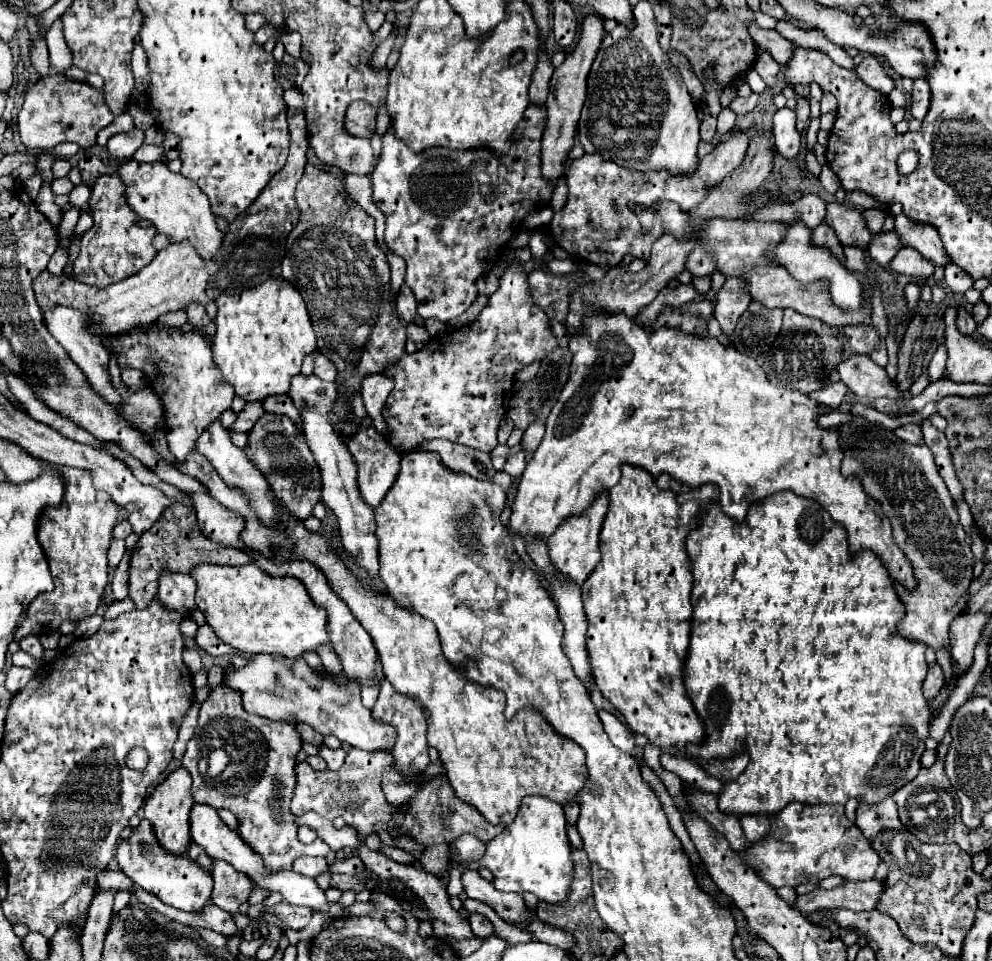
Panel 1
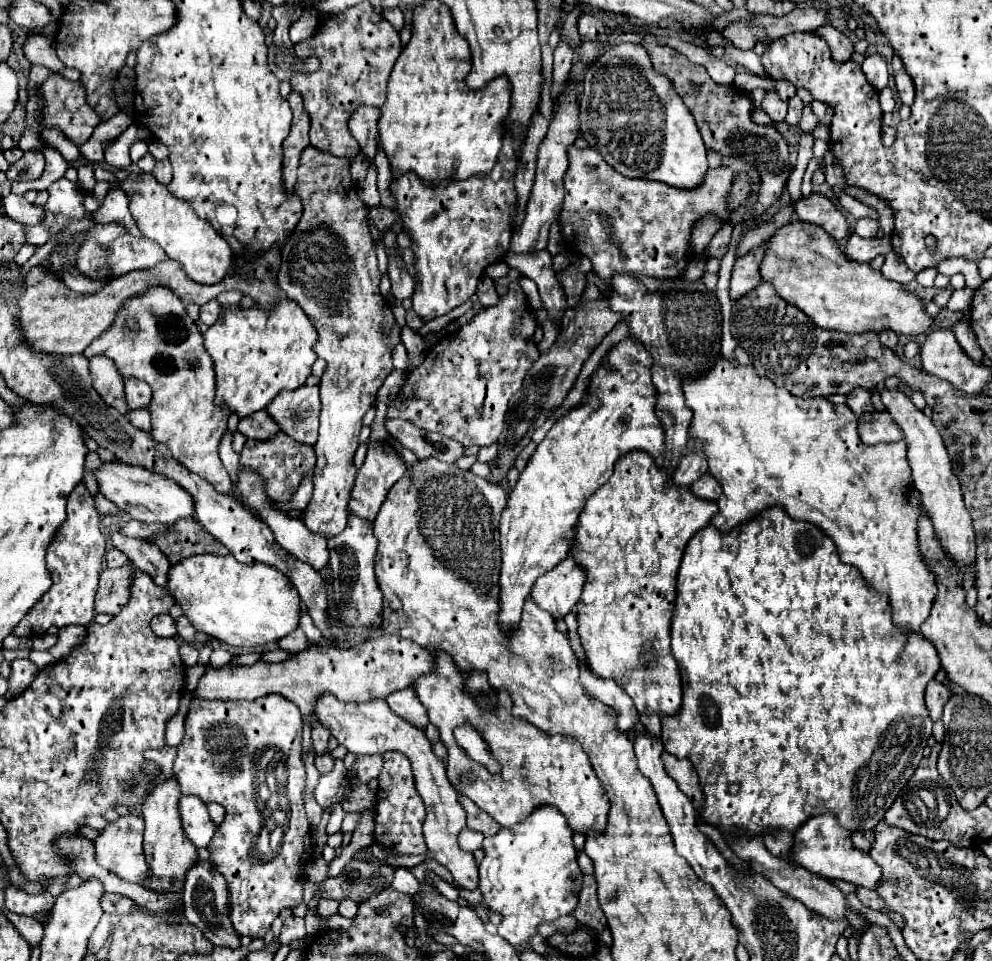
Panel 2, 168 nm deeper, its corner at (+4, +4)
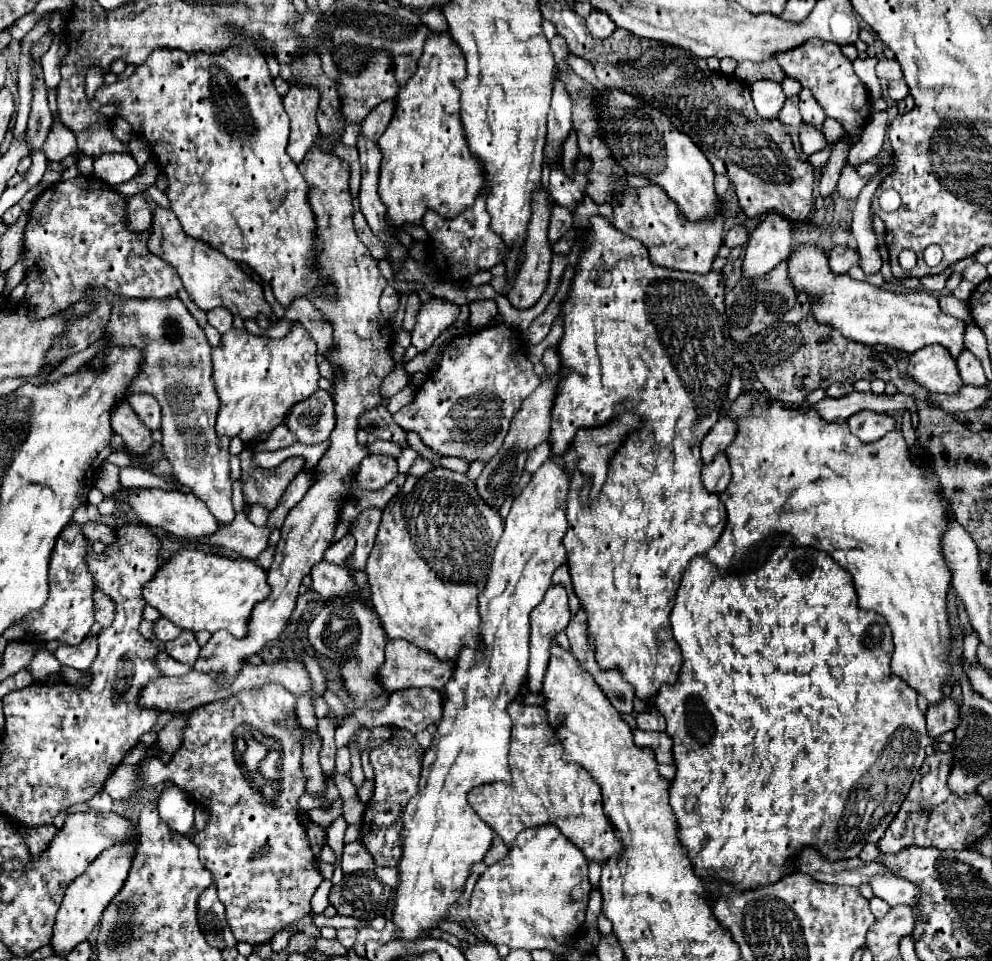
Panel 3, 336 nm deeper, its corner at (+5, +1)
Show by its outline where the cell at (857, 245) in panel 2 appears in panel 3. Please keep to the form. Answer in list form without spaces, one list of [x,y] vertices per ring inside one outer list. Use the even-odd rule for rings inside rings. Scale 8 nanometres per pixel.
[[[833,247],[829,253],[829,267],[835,275],[845,275],[851,265],[859,263],[859,255],[851,247]]]

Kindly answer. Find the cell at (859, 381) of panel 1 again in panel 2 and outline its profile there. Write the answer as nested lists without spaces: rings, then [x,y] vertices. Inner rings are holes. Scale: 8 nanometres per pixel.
[[[882,388],[880,400],[904,432],[904,442],[908,444],[908,464],[912,468],[912,480],[914,480],[914,486],[918,488],[918,492],[922,496],[924,510],[928,512],[928,516],[934,522],[934,530],[936,530],[936,536],[942,542],[942,548],[948,552],[948,556],[952,556],[956,560],[956,564],[960,568],[974,564],[974,560],[976,560],[976,538],[974,538],[974,530],[972,530],[972,518],[966,512],[966,506],[964,506],[964,500],[962,500],[962,490],[960,490],[958,478],[952,472],[950,458],[946,454],[942,436],[934,428],[932,420],[926,418],[912,404],[912,400],[904,392],[900,392],[898,388],[894,388],[894,390]]]

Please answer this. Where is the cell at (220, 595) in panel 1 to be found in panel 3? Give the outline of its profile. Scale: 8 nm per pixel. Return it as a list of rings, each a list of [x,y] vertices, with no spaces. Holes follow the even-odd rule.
[[[181,549],[173,557],[169,557],[159,569],[157,575],[145,585],[145,601],[147,605],[155,607],[165,619],[175,623],[181,629],[193,629],[193,631],[209,631],[215,633],[219,629],[227,629],[233,637],[245,637],[249,615],[255,603],[263,601],[269,595],[267,585],[267,573],[261,569],[255,561],[249,559],[229,559],[215,553],[205,553],[203,549]]]

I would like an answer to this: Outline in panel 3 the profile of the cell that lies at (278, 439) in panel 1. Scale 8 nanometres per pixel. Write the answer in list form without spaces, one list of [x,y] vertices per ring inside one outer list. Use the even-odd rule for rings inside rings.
[[[289,457],[273,469],[263,469],[255,461],[241,461],[241,481],[247,505],[263,505],[273,511],[287,485],[305,467],[303,457]]]

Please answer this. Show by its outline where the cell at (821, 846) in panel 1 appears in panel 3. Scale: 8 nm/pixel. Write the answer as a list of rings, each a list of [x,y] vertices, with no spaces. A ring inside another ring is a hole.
[[[893,875],[887,877],[873,877],[871,883],[875,897],[881,897],[891,907],[893,905],[913,905],[917,903],[917,885],[909,883],[907,879],[897,879]]]

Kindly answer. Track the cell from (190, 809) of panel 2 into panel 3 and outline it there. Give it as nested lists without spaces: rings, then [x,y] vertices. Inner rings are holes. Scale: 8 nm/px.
[[[169,785],[161,791],[157,801],[159,817],[163,823],[167,823],[169,829],[185,835],[193,827],[193,811],[195,805],[189,799],[185,791],[181,791],[177,785]]]

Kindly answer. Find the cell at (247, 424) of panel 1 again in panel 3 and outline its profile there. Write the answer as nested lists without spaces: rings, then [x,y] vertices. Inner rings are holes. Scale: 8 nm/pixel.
[[[281,425],[281,427],[277,427],[277,431],[273,431],[271,433],[271,437],[265,441],[265,443],[261,443],[259,447],[255,447],[255,449],[263,449],[263,451],[277,451],[277,449],[285,449],[285,447],[289,447],[289,445],[293,445],[297,441],[297,437],[289,431],[289,427],[287,425]]]

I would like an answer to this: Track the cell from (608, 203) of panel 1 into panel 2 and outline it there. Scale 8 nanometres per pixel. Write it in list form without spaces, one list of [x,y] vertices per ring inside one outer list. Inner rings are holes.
[[[572,146],[568,160],[570,166],[564,174],[566,196],[558,218],[562,236],[570,252],[590,258],[592,270],[602,280],[608,280],[614,272],[658,278],[678,276],[686,266],[690,228],[694,222],[708,214],[718,214],[724,220],[730,218],[724,198],[734,174],[728,166],[710,168],[698,188],[684,190],[662,182],[626,178],[592,148],[580,150]]]

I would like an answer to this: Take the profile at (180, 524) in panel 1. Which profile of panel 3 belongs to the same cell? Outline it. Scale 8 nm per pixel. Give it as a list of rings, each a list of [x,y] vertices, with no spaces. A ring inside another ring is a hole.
[[[101,591],[93,593],[93,601],[95,601],[95,621],[101,627],[109,627],[113,621],[113,615],[115,615],[113,601],[107,595],[103,595]]]

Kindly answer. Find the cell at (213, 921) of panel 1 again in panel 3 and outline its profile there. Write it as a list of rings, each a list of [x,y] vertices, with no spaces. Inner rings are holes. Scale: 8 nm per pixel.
[[[43,825],[43,827],[25,827],[21,829],[21,835],[25,839],[25,845],[29,847],[29,853],[39,859],[39,855],[45,851],[53,835],[57,833],[55,825]]]

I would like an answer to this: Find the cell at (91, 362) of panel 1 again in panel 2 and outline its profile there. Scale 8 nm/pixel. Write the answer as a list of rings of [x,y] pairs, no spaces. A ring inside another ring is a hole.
[[[96,356],[90,362],[90,374],[92,374],[92,386],[102,396],[102,400],[108,406],[114,406],[120,414],[128,412],[126,400],[124,400],[124,380],[118,376],[118,368],[106,360],[106,356]]]

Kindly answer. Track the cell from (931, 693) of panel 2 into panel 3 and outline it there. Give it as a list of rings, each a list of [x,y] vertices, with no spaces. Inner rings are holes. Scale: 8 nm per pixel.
[[[945,697],[937,705],[929,705],[925,717],[927,717],[927,733],[931,739],[943,735],[945,731],[951,731],[961,721],[959,707],[951,697]]]

